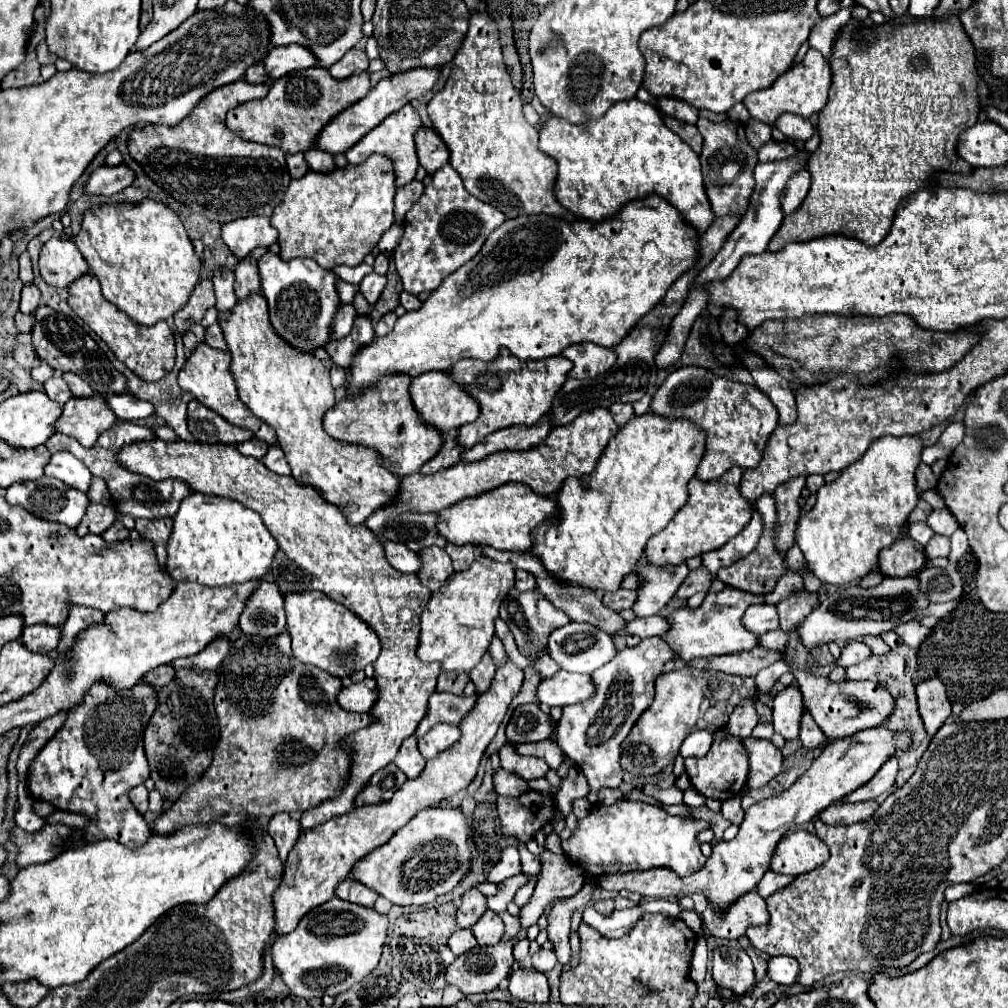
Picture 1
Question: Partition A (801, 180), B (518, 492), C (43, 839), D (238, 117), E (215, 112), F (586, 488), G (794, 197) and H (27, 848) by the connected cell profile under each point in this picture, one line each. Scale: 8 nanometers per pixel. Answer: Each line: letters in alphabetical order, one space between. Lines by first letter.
A G
B
C H
D
E
F

